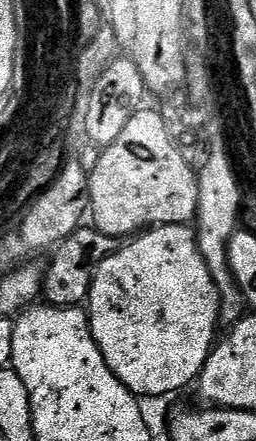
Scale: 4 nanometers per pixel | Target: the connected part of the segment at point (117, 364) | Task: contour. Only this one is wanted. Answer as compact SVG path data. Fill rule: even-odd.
M180 224L177 226L156 226L132 237L128 244L120 245L119 249L109 257L95 270L91 280L91 292L89 295L89 317L91 319L91 331L93 340L97 348L101 348L101 356L105 356L105 364L129 388L132 394L147 398L163 398L166 394L175 394L178 390L183 390L187 385L194 383L203 371L203 366L207 362L213 347L216 345L215 324L219 322L220 300L218 287L215 285L213 276L205 264L205 260L199 251L199 240L196 231L190 225Z

